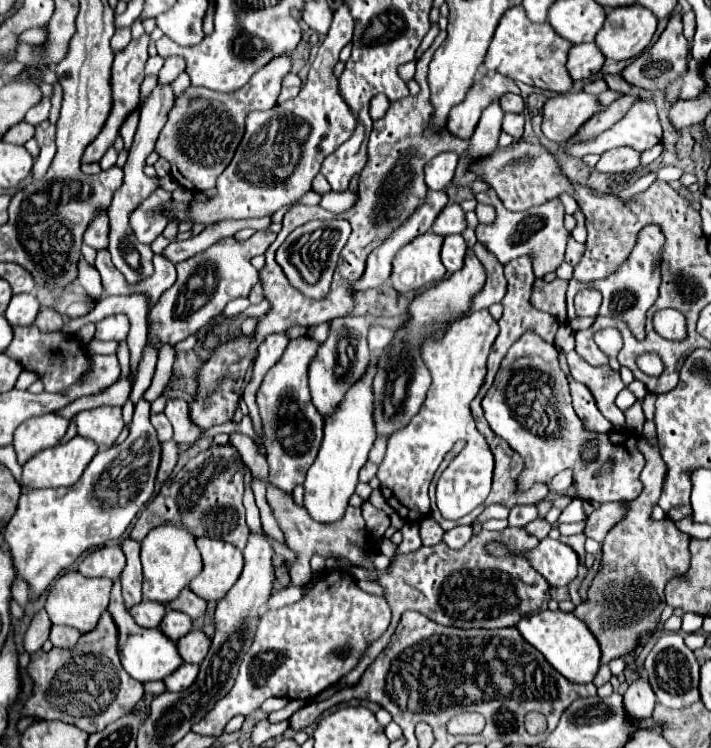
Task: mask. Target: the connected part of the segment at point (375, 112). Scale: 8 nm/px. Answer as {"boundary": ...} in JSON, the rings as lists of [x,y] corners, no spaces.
{"boundary":[[[377,94],[373,100],[371,100],[371,110],[369,110],[369,114],[371,114],[371,118],[373,120],[379,120],[379,118],[383,118],[385,114],[387,114],[387,110],[389,110],[389,100],[387,100],[387,96],[381,96],[381,94]]]}

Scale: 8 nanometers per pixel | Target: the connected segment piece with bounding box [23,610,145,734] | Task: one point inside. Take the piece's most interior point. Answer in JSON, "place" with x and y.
{"place":[86,685]}

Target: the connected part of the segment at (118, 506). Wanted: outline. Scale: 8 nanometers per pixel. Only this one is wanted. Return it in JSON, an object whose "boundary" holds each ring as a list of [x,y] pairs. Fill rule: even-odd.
{"boundary":[[[141,398],[135,404],[127,440],[97,452],[73,486],[29,490],[21,484],[19,506],[5,528],[5,542],[13,556],[17,576],[31,588],[29,600],[37,600],[59,572],[67,570],[85,550],[123,536],[135,514],[153,496],[159,458],[161,442],[149,422],[149,402]]]}

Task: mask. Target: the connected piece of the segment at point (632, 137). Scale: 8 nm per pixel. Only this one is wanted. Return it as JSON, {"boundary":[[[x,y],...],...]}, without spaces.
{"boundary":[[[639,100],[633,108],[607,132],[593,140],[583,140],[565,146],[565,154],[573,158],[583,158],[585,154],[603,154],[605,150],[617,146],[631,146],[637,152],[653,148],[663,140],[661,122],[655,104]]]}

